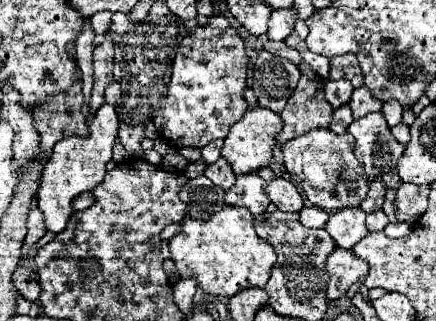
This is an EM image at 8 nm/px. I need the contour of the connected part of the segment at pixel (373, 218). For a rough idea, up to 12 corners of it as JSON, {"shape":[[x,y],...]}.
{"shape":[[382,209],[368,213],[368,231],[382,231],[388,217]]}

